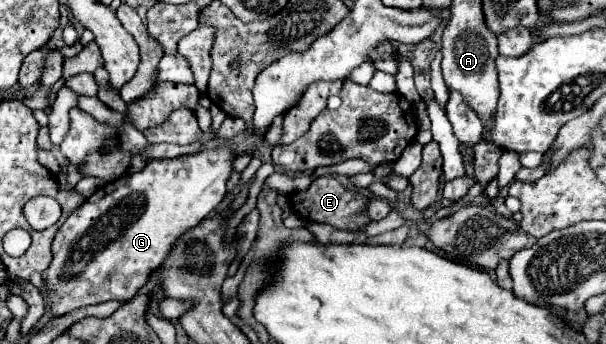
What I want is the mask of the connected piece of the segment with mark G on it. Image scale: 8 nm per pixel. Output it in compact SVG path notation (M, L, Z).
M215 148L181 158L151 160L141 172L133 176L121 176L89 196L85 204L79 206L57 230L53 240L53 260L43 272L47 288L45 296L53 318L69 314L81 306L101 304L107 300L131 300L167 258L171 244L175 244L181 234L195 228L223 202L225 182L233 172L233 158L235 154L231 150Z

